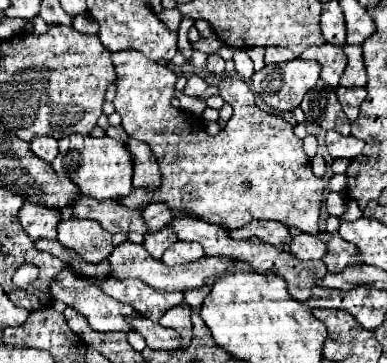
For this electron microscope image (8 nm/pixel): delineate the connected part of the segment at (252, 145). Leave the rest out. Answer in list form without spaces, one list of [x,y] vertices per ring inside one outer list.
[[[116,51],[112,55],[116,67],[116,89],[118,95],[114,99],[114,107],[122,117],[124,131],[140,141],[146,141],[152,147],[152,153],[160,165],[162,183],[158,189],[134,189],[128,197],[122,197],[124,207],[142,211],[150,203],[164,203],[172,211],[188,211],[196,217],[226,225],[228,229],[240,229],[248,225],[252,219],[274,219],[282,221],[288,227],[296,227],[306,233],[318,233],[318,219],[322,209],[322,195],[326,189],[326,177],[316,177],[310,169],[310,159],[302,149],[302,139],[294,135],[294,125],[290,125],[280,115],[270,115],[256,105],[256,95],[248,89],[248,85],[238,77],[224,77],[218,85],[219,95],[232,105],[234,115],[220,129],[216,137],[210,137],[204,131],[200,119],[188,115],[186,111],[174,109],[174,83],[176,75],[156,61],[150,61],[138,51]]]

